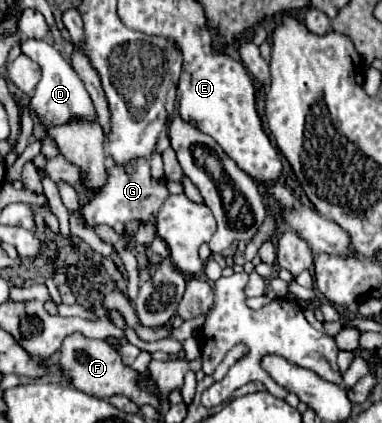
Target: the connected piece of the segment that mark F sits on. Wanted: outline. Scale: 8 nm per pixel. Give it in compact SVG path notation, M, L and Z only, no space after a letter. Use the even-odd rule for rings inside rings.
M79 332L67 336L63 340L63 346L61 346L61 358L59 358L59 364L67 370L69 378L71 378L71 386L73 388L79 388L87 394L93 394L97 398L105 398L105 396L115 396L115 394L123 394L127 398L135 398L135 404L137 406L145 406L145 404L151 404L151 406L159 406L159 398L149 394L144 388L140 387L139 372L135 372L131 366L127 366L119 352L109 346L105 340L93 340L93 338L87 338Z

